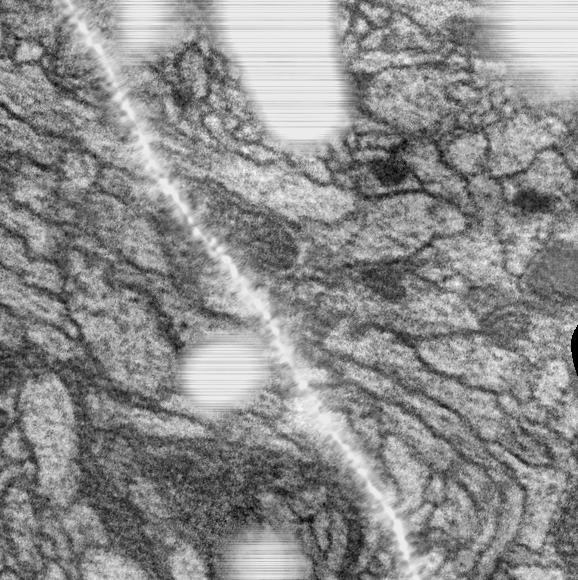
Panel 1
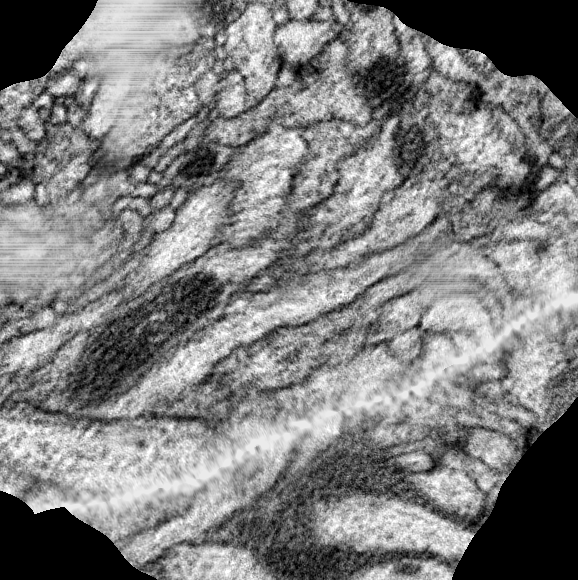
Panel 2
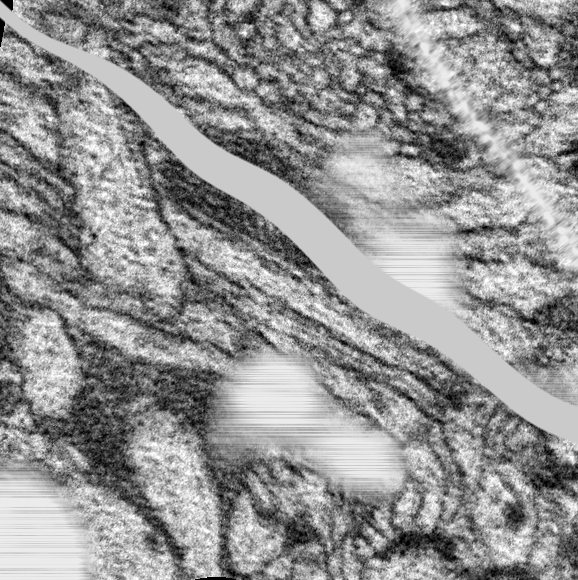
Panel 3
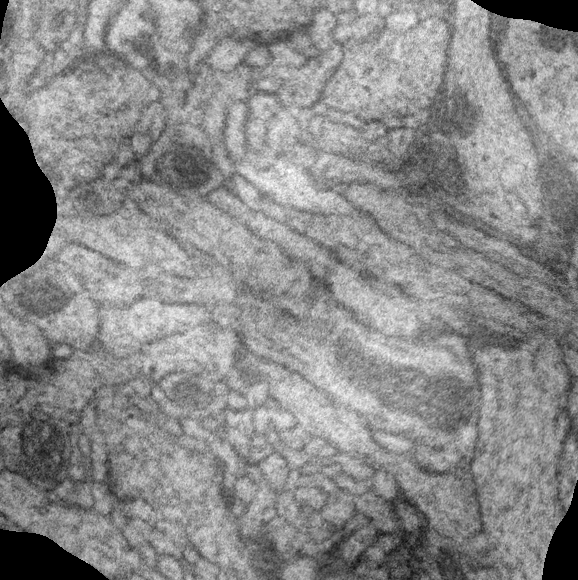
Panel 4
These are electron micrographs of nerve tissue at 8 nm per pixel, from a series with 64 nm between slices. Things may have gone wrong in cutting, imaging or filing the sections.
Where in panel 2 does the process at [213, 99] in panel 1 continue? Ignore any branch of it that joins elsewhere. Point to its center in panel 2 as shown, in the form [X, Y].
[48, 289]

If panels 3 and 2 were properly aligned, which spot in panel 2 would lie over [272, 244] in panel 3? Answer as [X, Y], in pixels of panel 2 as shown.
[179, 323]

